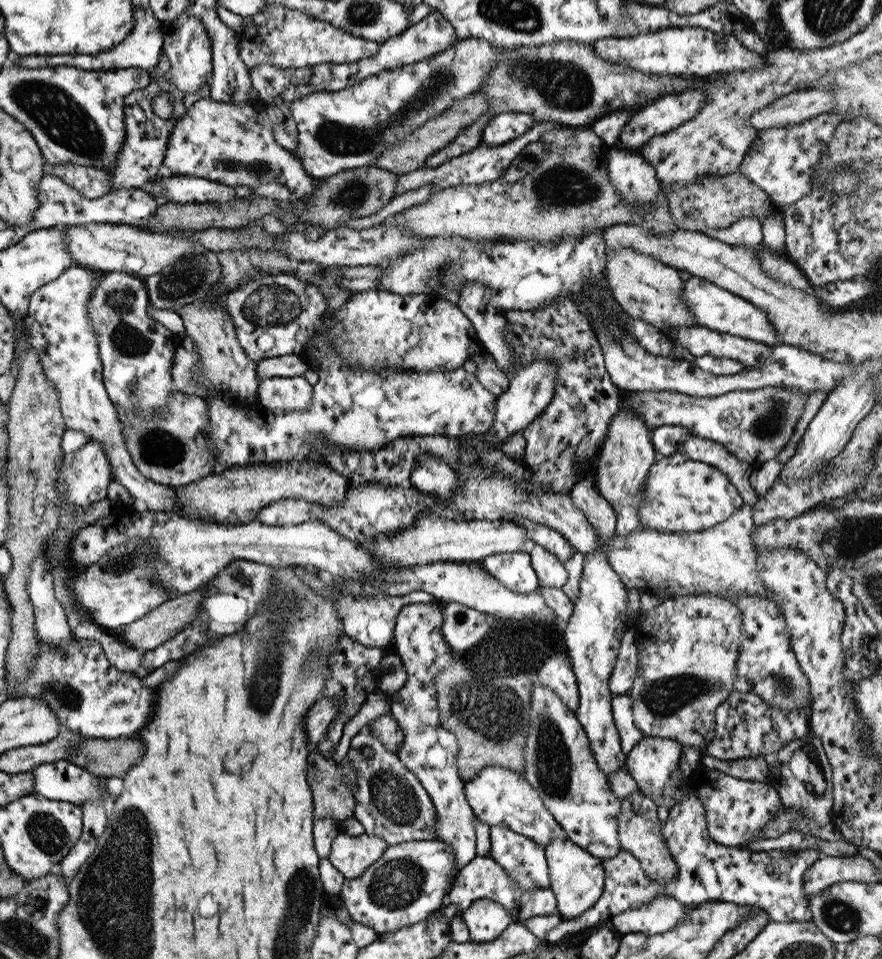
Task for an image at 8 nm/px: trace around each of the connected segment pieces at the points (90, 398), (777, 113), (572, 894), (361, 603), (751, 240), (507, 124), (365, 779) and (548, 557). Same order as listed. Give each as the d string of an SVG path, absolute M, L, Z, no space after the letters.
M73 265L55 280L35 290L22 318L26 334L29 334L26 341L39 359L43 375L58 392L58 405L66 426L83 431L88 442L94 440L103 445L115 482L123 486L133 499L143 500L147 510L175 513L178 500L173 488L147 480L132 463L122 439L120 423L102 383L98 344L87 312L88 302L101 275L103 273Z
M831 89L801 90L777 98L765 108L749 114L749 126L759 132L772 127L799 125L816 115L831 112L833 108L835 97Z
M551 839L543 848L548 866L550 889L556 898L556 912L563 919L572 919L587 910L601 894L603 888L603 867L599 858L575 846L569 839Z
M413 590L411 593L399 597L379 598L379 596L375 596L375 598L367 598L367 600L361 596L341 596L335 600L335 613L341 619L343 634L351 638L353 642L385 652L392 647L394 626L399 610L402 610L403 606L433 603L434 601L436 601L434 597L423 590Z
M754 216L739 218L723 230L705 230L704 236L727 245L745 245L754 248L763 238L762 223Z
M501 113L493 116L483 126L480 144L495 146L503 144L523 135L533 125L530 115L522 113Z
M360 731L351 738L345 757L356 770L354 785L347 786L354 800L352 817L361 823L365 834L383 839L387 847L409 841L436 840L432 800L396 753L388 751L369 732Z
M533 545L528 557L530 558L531 569L535 571L535 577L537 577L538 587L555 589L565 584L565 568L556 556L539 545Z

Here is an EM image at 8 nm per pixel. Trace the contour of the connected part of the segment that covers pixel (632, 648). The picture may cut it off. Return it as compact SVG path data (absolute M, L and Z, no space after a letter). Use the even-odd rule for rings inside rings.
M629 627L619 640L617 657L609 675L608 689L611 695L627 694L632 687L639 666L639 652L634 642L634 632Z

